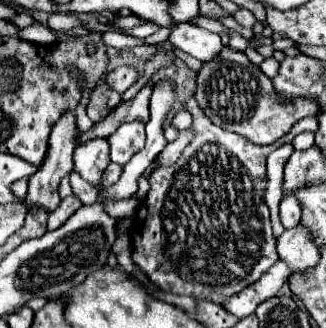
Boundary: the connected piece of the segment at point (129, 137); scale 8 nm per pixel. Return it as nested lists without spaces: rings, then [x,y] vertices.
[[[142,120],[124,122],[118,130],[108,138],[110,142],[110,160],[124,166],[128,160],[144,148],[146,142],[146,124]]]

